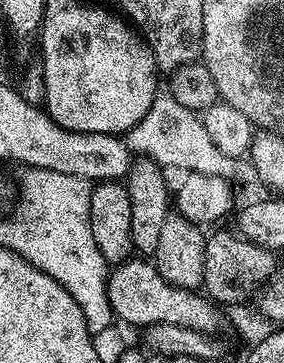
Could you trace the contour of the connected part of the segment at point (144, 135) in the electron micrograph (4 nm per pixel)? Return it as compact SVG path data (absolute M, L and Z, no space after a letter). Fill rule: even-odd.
M170 95L156 96L150 111L146 111L144 118L133 129L128 130L126 140L133 154L145 155L169 170L172 168L202 175L218 175L233 183L257 180L251 160L222 155L222 151L214 147L214 139L206 135L203 120L193 110L182 107L182 103L178 103L178 99Z

